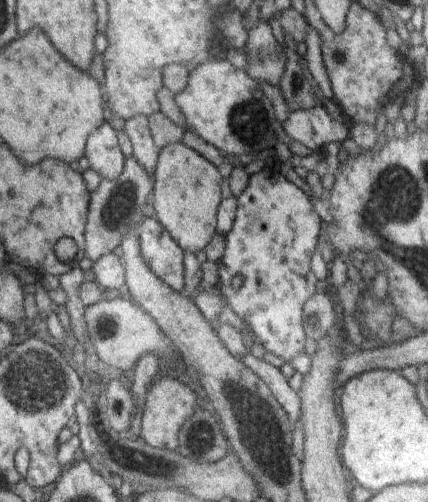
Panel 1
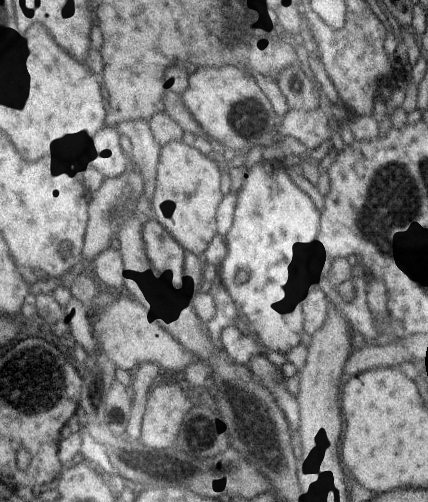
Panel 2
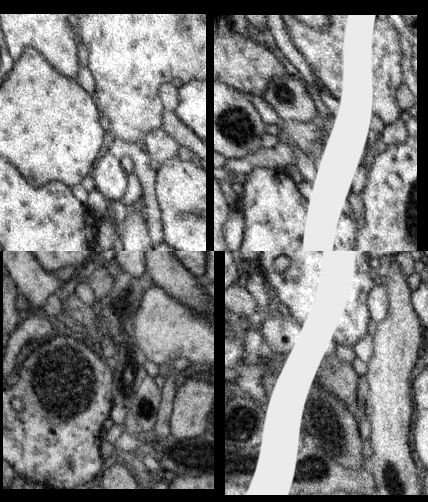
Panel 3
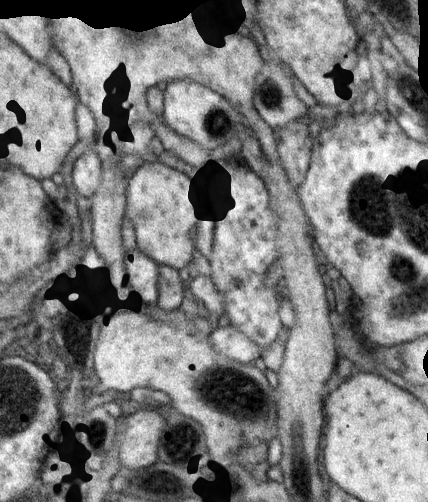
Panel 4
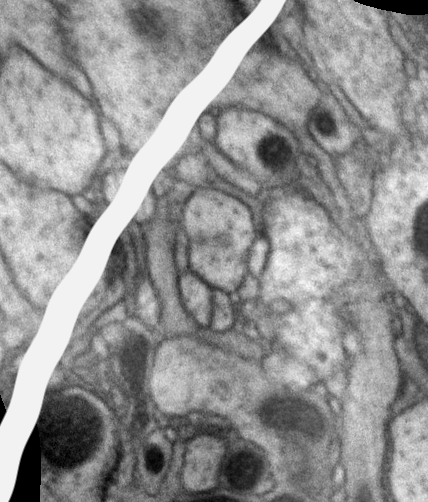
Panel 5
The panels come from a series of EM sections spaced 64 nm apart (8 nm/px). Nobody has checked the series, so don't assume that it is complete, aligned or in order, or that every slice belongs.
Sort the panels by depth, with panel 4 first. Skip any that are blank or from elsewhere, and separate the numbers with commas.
4, 5, 3, 2, 1

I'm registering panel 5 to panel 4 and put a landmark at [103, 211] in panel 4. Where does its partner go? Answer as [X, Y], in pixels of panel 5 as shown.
[156, 237]

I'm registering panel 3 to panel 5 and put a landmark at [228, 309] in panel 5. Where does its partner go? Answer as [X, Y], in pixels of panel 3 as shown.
[231, 266]

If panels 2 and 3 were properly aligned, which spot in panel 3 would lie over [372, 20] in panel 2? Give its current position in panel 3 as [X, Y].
[388, 33]

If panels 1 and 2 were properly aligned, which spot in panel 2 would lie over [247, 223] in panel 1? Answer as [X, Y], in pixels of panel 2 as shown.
[247, 223]

